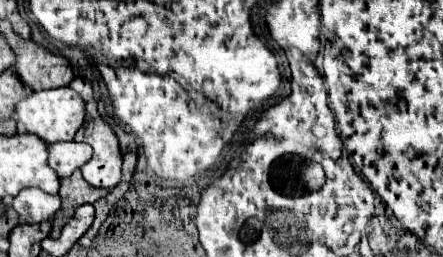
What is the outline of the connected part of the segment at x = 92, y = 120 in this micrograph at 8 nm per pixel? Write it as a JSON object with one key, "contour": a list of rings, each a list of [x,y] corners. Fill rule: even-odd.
{"contour":[[[76,77],[70,85],[70,89],[74,89],[86,103],[86,119],[84,119],[84,125],[76,131],[74,139],[76,141],[82,141],[82,143],[88,143],[92,149],[94,149],[94,155],[88,163],[84,163],[82,167],[82,175],[84,179],[94,185],[94,187],[104,187],[104,189],[112,189],[118,185],[122,173],[120,173],[120,167],[122,167],[122,155],[120,155],[120,149],[118,149],[118,139],[114,135],[114,131],[102,121],[100,113],[98,113],[98,105],[96,105],[96,99],[94,99],[94,93],[92,93],[92,87],[90,87],[90,81],[88,79],[82,79],[82,77]]]}

